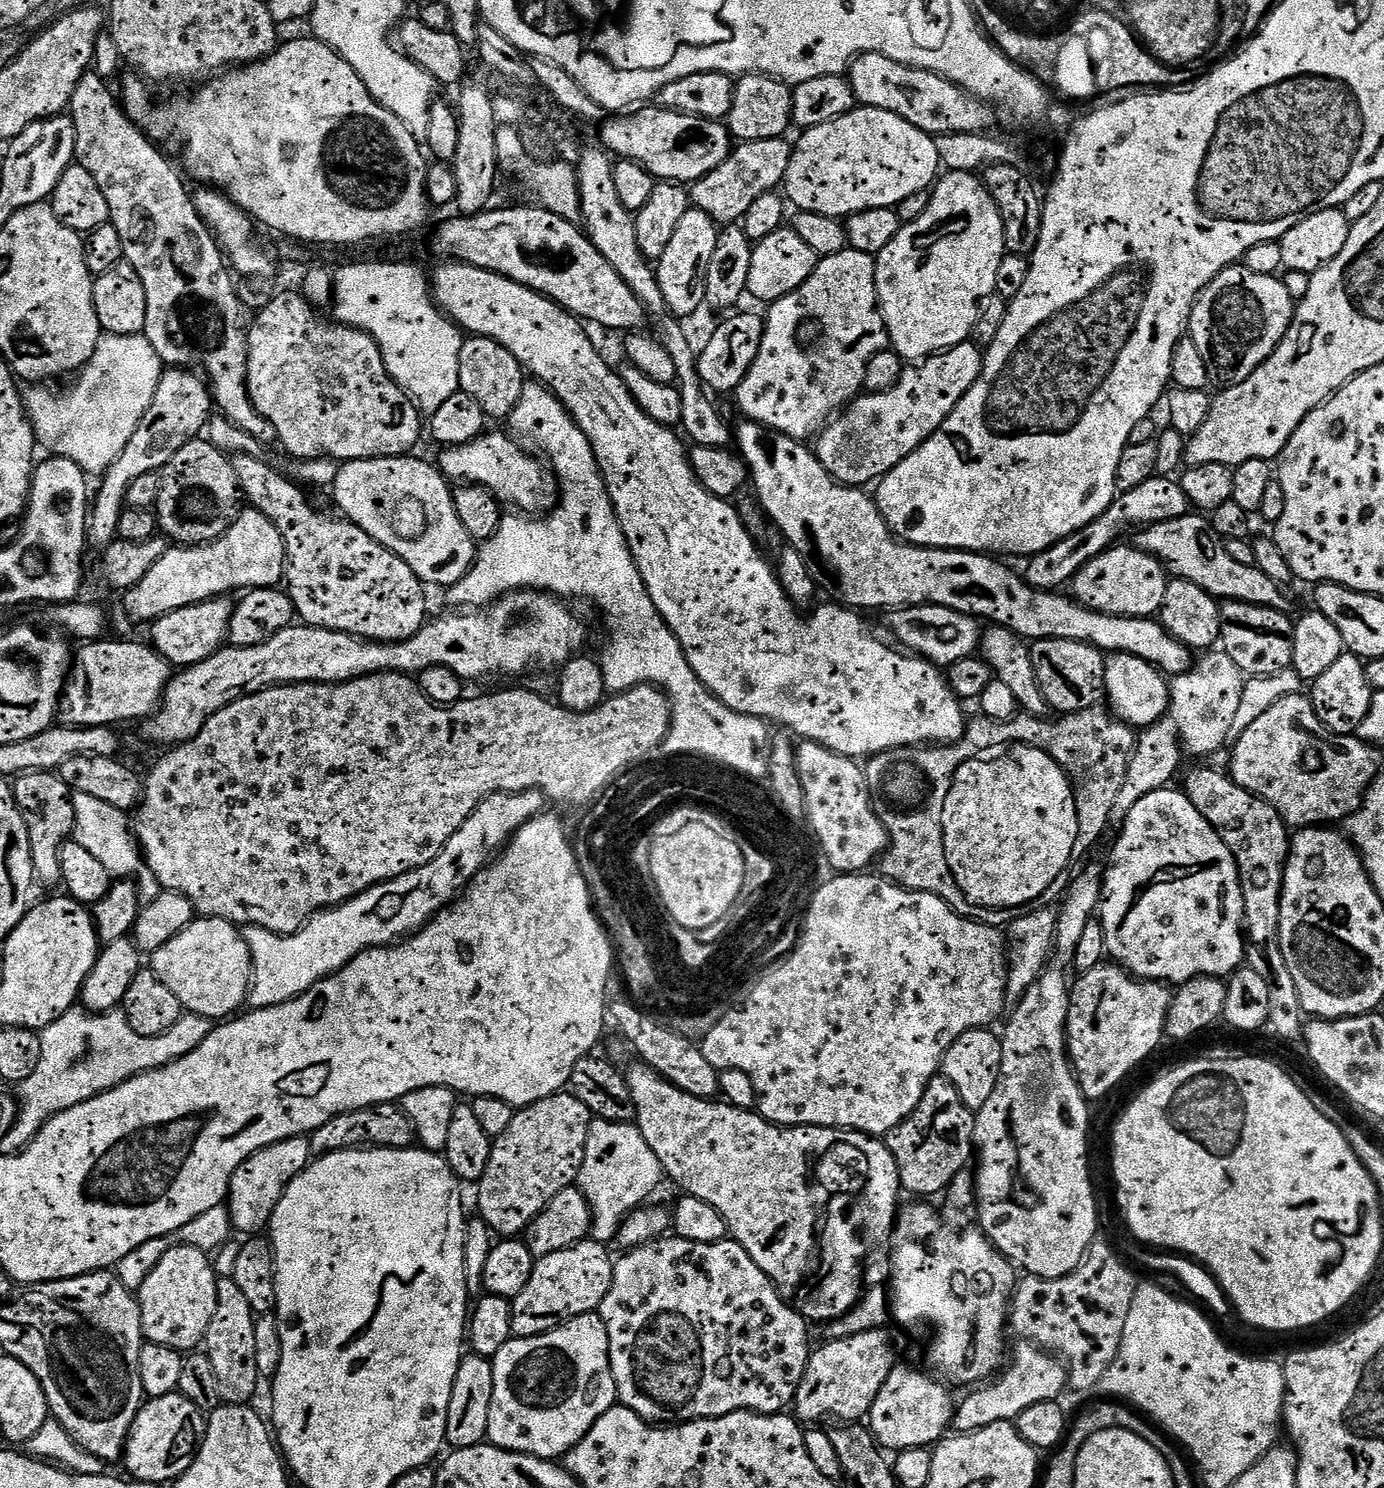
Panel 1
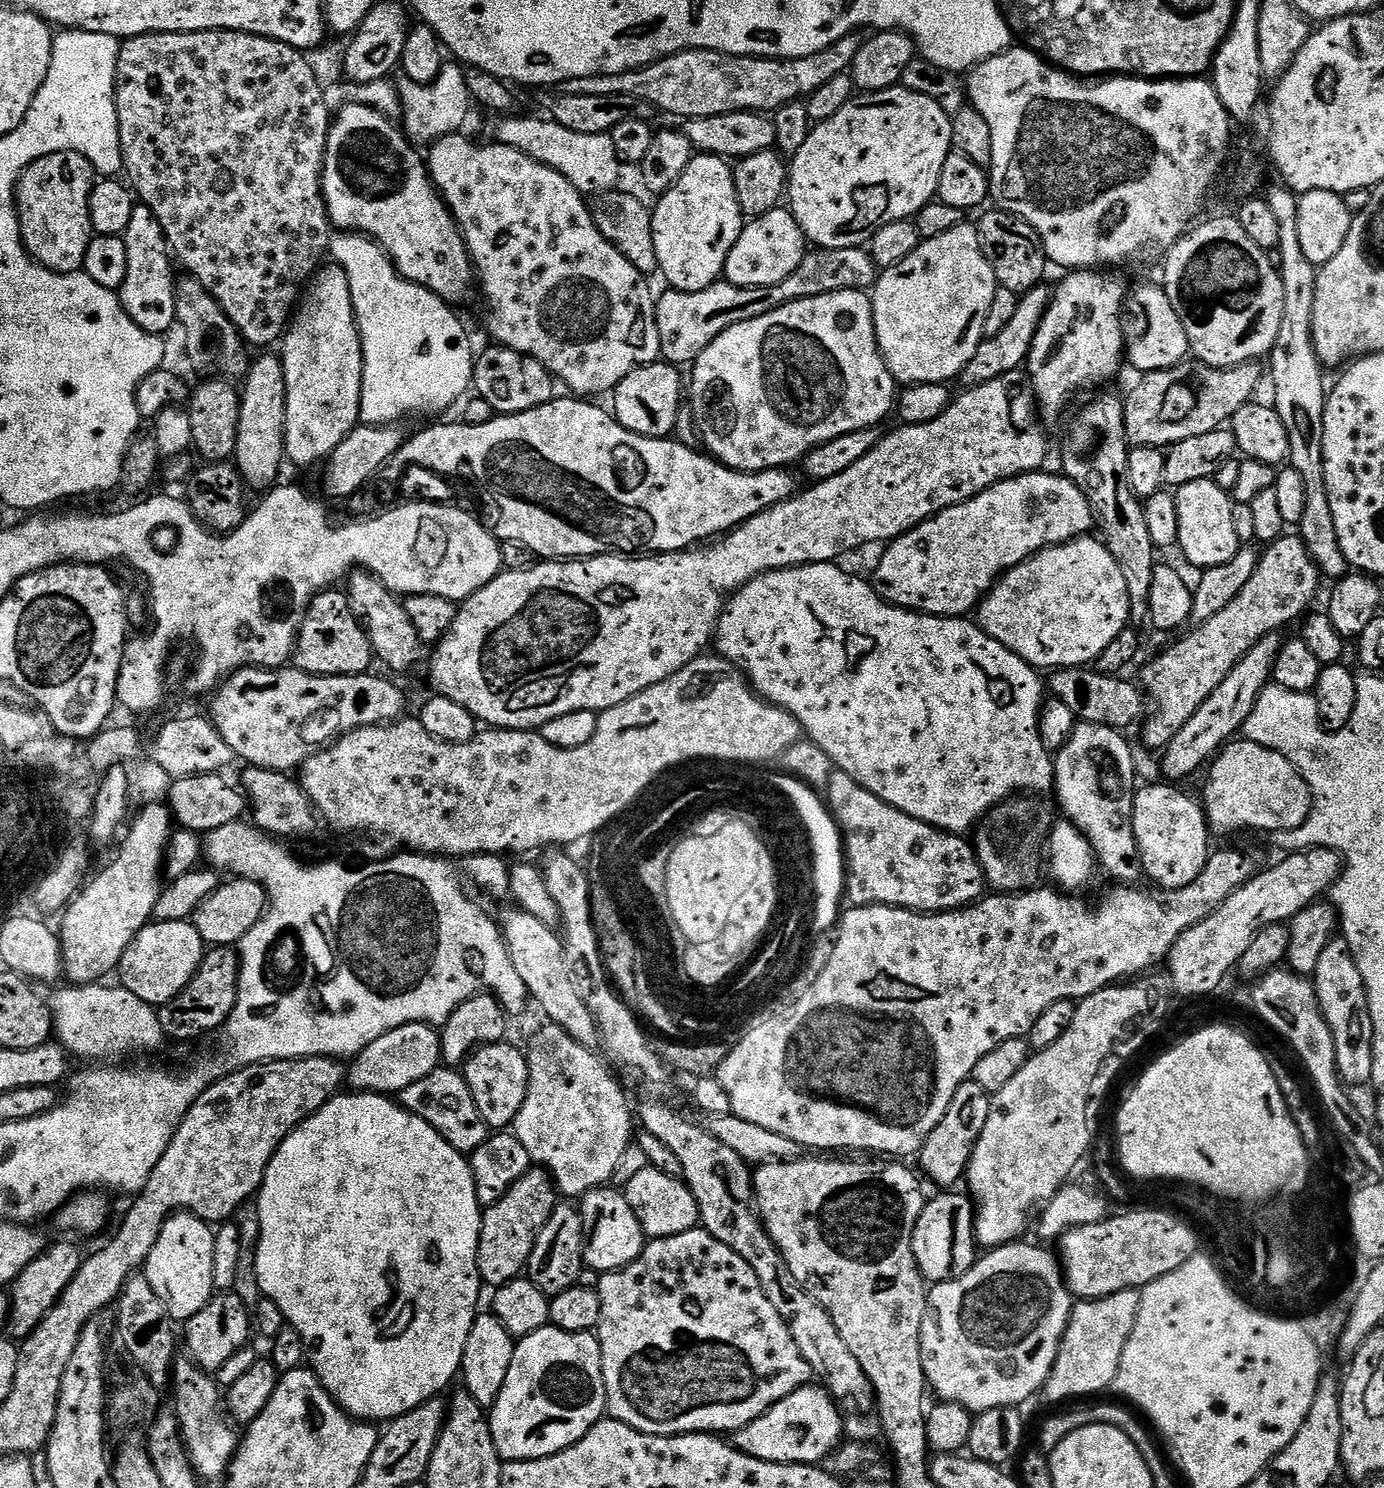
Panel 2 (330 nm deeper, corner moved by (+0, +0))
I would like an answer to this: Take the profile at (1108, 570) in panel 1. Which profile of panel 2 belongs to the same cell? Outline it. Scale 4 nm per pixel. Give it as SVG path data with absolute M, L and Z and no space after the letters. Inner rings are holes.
M1091 535L1082 536L1079 540L1071 540L1069 544L1056 544L1053 548L1043 548L1037 556L1031 556L1026 562L1022 562L1016 568L1011 568L996 581L992 591L980 601L978 605L978 623L984 629L984 633L994 638L1002 646L1006 646L1014 654L1022 657L1027 664L1031 664L1037 670L1055 670L1058 668L1078 668L1091 665L1118 638L1122 629L1129 627L1130 617L1128 614L1128 595L1126 594L1126 582L1122 579L1122 570L1118 570L1118 562L1110 554L1107 543L1099 539L1092 540Z

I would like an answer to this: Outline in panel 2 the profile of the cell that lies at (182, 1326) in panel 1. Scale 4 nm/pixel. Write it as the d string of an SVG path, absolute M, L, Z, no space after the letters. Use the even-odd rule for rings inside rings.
M178 1212L162 1226L154 1250L150 1250L148 1261L142 1272L148 1277L154 1294L162 1298L173 1321L189 1320L202 1306L206 1306L214 1295L214 1238L215 1231L208 1221L199 1220L190 1212Z

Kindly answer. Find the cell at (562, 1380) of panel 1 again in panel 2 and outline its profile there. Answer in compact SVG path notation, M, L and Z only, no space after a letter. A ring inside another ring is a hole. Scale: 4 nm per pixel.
M551 1326L539 1328L534 1334L519 1337L510 1374L506 1374L502 1394L498 1394L496 1405L490 1410L494 1446L504 1462L553 1456L581 1440L605 1415L607 1406L599 1339L592 1332L567 1332Z

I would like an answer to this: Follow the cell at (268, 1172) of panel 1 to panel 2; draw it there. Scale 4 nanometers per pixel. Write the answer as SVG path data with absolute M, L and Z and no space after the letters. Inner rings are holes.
M407 1024L382 1034L382 1038L374 1038L374 1042L351 1057L346 1068L346 1084L356 1092L399 1094L406 1086L418 1082L418 1078L426 1078L426 1074L441 1064L439 1031L431 1024Z

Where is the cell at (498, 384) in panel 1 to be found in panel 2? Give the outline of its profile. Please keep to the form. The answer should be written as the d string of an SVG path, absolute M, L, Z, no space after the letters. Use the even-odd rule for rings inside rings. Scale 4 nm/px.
M492 346L484 353L477 355L472 370L472 382L475 395L490 402L493 413L511 414L525 412L543 404L549 404L554 398L552 384L554 377L542 361L512 348Z

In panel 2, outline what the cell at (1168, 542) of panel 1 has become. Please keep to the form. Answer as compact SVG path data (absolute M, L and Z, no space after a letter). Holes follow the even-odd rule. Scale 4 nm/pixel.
M1037 470L1035 472L1023 472L1020 476L1015 476L1009 480L999 480L994 486L990 486L986 490L982 490L974 498L970 498L961 504L950 506L946 510L942 510L937 516L932 516L928 520L923 520L917 528L911 528L909 532L904 532L897 536L895 540L887 545L888 548L880 556L880 561L876 564L876 569L870 575L870 583L874 591L882 597L887 604L896 604L900 608L908 608L911 612L925 612L928 616L958 616L961 618L969 615L968 611L975 609L980 601L992 591L996 581L1000 579L1004 573L1009 572L1011 568L1016 568L1022 562L1026 562L1031 556L1037 556L1043 548L1053 548L1056 544L1069 544L1071 540L1079 540L1082 536L1087 536L1094 528L1094 517L1092 507L1086 498L1086 494L1082 494L1082 490L1078 490L1078 486L1069 480L1063 474L1051 476L1048 470Z

